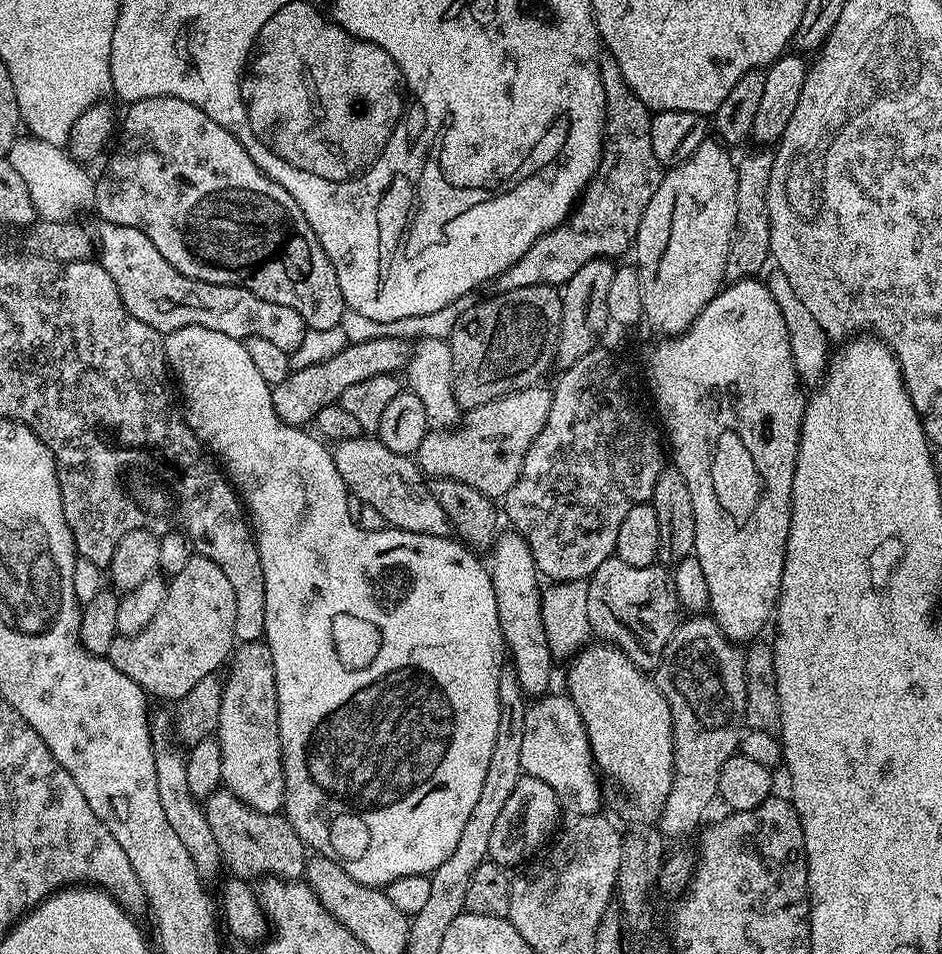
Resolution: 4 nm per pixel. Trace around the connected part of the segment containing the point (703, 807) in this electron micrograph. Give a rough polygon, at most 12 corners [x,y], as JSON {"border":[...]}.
{"border":[[708,614],[654,669],[674,782],[658,829],[692,831],[737,755],[745,653]]}

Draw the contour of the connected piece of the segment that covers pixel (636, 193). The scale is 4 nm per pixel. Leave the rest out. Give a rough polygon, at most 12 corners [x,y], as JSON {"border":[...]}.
{"border":[[601,55],[604,148],[575,209],[496,277],[563,286],[636,243],[653,113]]}

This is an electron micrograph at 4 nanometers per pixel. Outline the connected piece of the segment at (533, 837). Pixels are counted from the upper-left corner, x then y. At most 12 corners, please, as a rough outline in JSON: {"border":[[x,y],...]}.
{"border":[[524,776],[490,834],[491,863],[523,865],[557,831],[554,790]]}

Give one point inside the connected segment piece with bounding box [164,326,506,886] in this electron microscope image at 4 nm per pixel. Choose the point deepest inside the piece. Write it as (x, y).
(387, 649)

